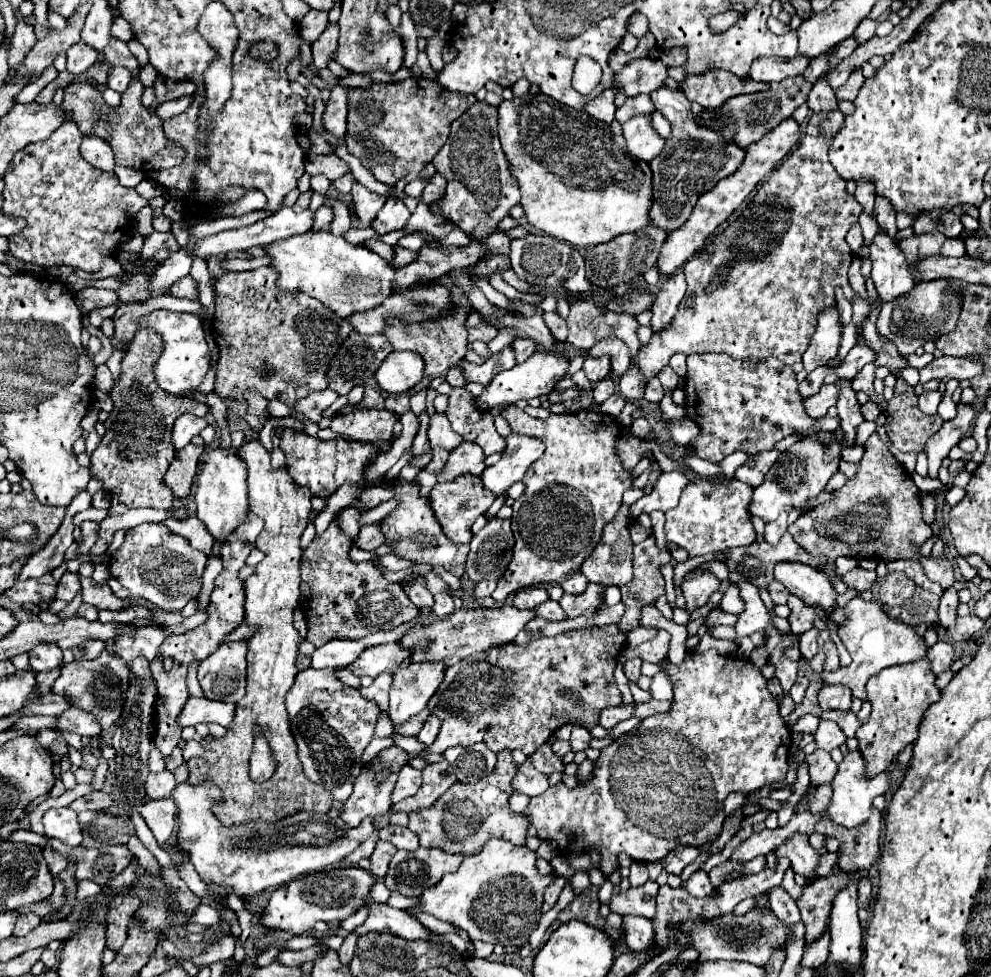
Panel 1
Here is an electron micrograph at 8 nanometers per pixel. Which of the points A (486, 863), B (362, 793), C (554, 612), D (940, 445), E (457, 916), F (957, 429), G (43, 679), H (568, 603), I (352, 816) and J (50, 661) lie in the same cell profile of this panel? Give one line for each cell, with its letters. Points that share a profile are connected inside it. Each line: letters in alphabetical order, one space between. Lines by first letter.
A E
B I
C
D F
G
H
J

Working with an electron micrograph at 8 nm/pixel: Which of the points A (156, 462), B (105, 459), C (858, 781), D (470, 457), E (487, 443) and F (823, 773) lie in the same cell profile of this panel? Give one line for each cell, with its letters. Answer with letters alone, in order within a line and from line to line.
A B
C
D
E
F

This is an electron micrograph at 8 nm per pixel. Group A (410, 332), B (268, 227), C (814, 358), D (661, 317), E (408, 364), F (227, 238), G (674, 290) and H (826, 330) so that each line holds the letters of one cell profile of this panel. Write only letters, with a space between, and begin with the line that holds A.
A
B F
C H
D G
E

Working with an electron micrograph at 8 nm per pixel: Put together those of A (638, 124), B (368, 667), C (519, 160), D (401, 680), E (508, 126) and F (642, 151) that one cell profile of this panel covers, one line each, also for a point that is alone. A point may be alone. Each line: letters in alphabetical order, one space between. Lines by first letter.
A F
B
C E
D

